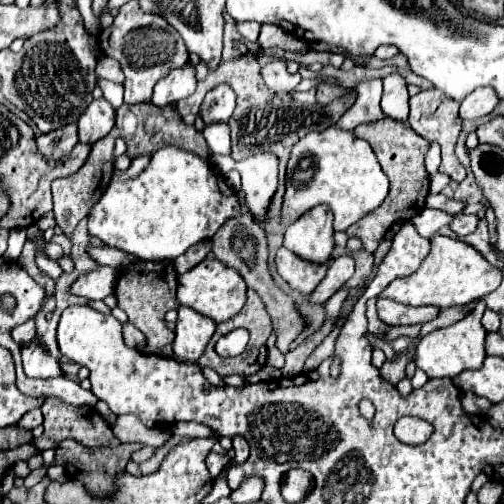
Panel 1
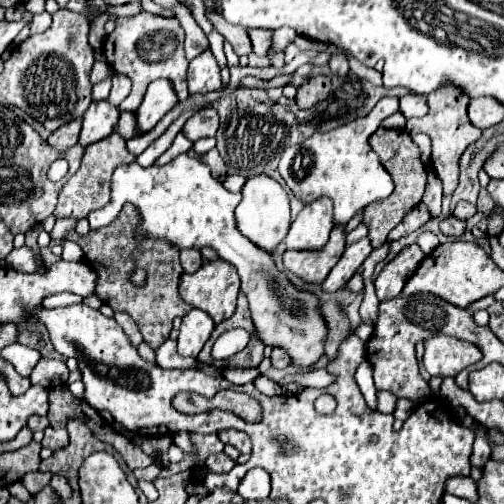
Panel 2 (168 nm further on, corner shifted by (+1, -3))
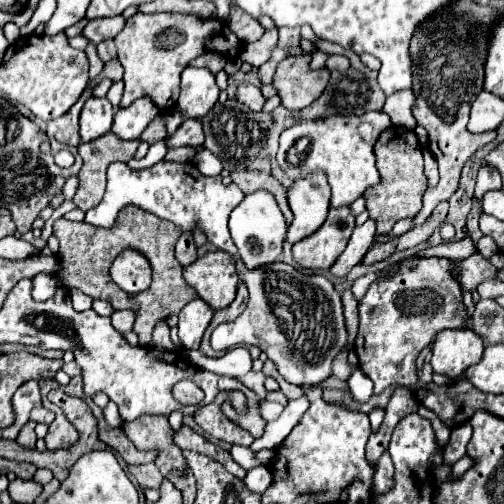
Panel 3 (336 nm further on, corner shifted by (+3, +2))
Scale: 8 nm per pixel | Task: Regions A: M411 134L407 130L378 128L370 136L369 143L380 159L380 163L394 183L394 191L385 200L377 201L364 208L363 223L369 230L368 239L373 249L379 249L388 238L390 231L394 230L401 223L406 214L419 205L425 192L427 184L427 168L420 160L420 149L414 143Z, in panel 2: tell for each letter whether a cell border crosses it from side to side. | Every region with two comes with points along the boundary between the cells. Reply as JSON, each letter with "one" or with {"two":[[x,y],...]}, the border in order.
{"A":"one"}

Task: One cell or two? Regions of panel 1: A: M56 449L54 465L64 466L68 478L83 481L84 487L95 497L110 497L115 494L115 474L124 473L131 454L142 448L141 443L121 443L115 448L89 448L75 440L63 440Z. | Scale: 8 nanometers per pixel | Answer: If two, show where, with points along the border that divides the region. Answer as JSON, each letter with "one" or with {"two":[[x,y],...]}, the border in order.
{"A":"one"}

